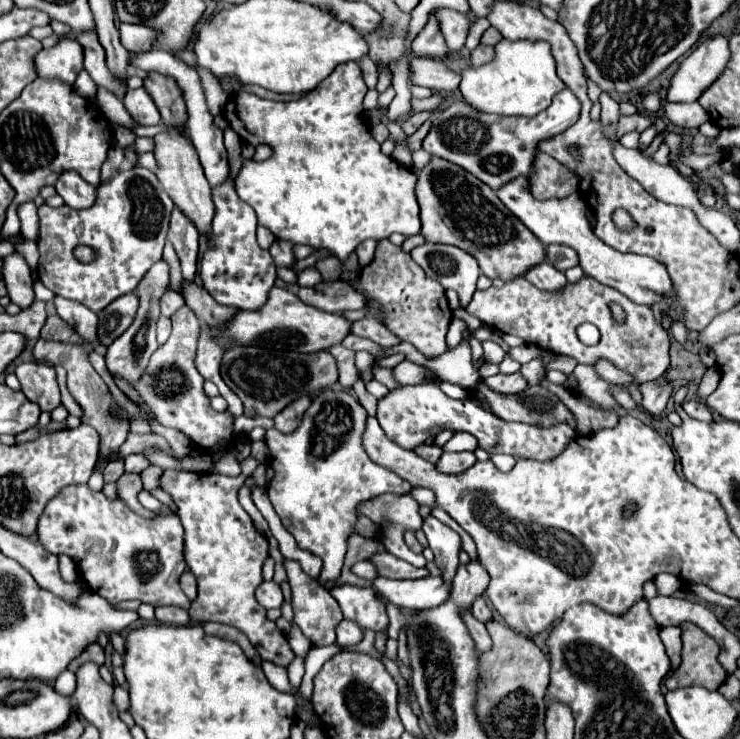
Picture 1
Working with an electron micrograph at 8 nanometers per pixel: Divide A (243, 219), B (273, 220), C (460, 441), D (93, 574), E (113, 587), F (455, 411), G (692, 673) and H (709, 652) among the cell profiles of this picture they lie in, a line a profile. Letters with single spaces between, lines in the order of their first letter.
A
B
C
D E
F
G H

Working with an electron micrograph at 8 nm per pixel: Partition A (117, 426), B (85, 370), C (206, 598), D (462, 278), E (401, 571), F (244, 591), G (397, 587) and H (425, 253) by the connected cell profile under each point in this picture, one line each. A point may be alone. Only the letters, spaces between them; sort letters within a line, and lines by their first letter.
A B
C F
D H
E
G

